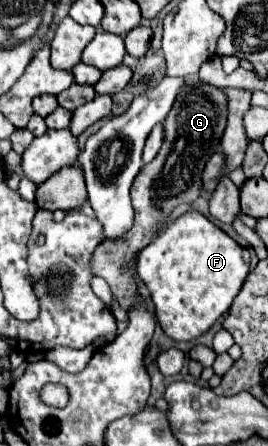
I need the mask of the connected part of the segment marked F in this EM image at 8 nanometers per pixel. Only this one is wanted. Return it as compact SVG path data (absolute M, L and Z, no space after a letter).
M190 210L168 224L168 228L138 254L136 270L150 290L158 324L166 336L172 340L194 340L208 332L230 308L248 276L250 252L200 212Z

